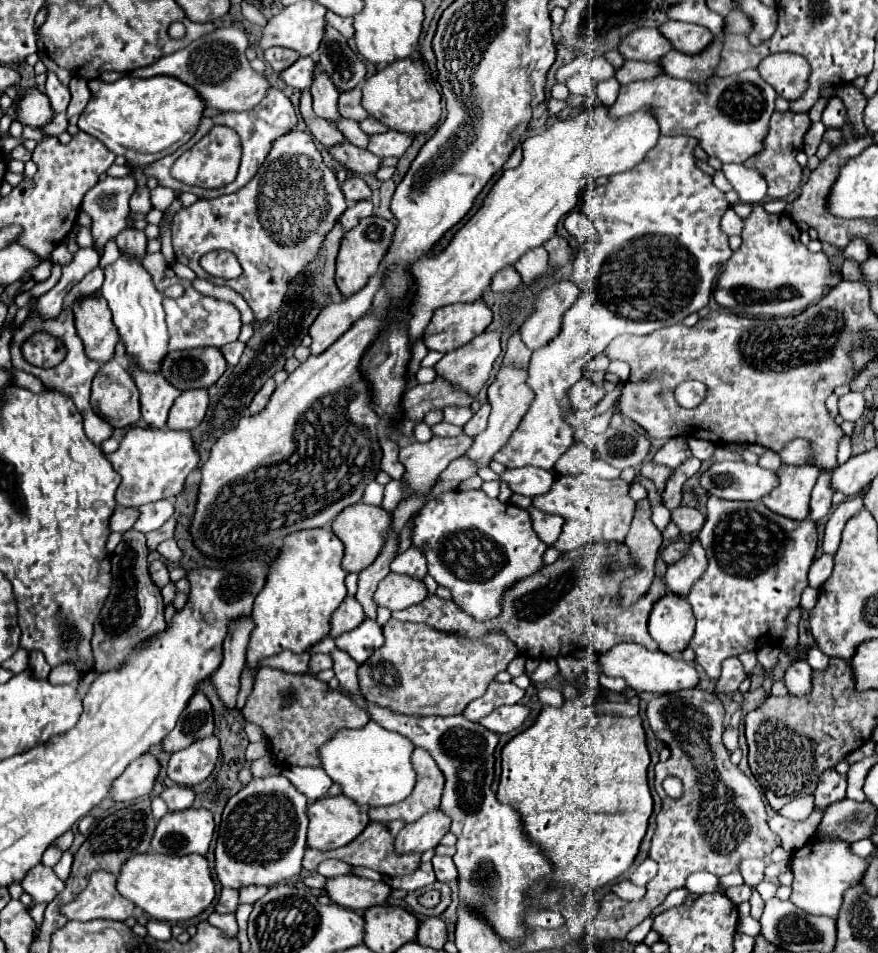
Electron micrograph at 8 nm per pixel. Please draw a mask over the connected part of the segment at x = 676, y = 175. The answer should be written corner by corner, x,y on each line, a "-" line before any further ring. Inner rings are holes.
659,136
657,148
653,148
655,158
647,156
637,168
611,176
603,186
589,186
585,190
583,212
595,226
597,240
587,242
573,262
573,280
580,294
573,308
565,312
561,336
531,356
527,386
533,390
535,398
509,438
509,446
495,456
505,468
537,466
553,470
559,456
573,446
577,430
565,420
565,414
571,408
569,388
583,378
583,366
604,352
613,338
621,334
651,334
669,324
677,324
685,316
707,306
713,292
713,280
733,252
727,244
727,236
719,228
719,220
729,204
725,202
723,192
713,186
713,178
697,166
695,148
697,140
689,136
-
627,304
643,304
643,320
629,320
619,312
609,310

